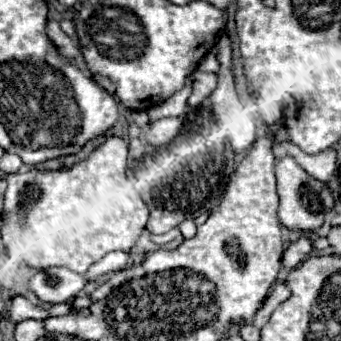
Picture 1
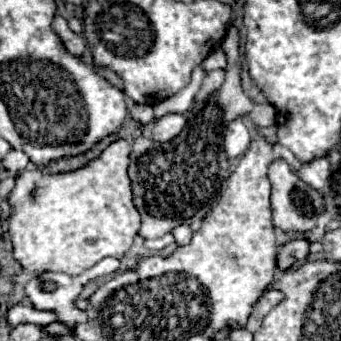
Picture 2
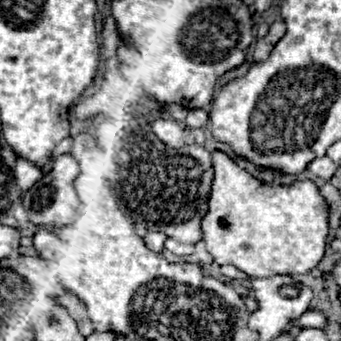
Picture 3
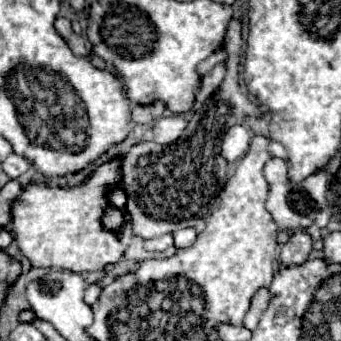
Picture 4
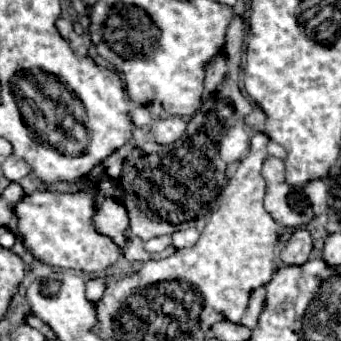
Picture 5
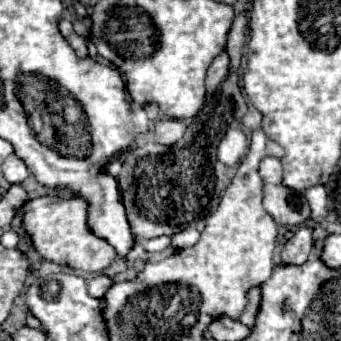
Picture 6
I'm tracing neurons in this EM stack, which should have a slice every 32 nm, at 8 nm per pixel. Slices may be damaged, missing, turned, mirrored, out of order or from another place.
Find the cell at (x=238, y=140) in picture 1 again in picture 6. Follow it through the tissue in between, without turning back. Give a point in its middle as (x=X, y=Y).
(x=232, y=150)

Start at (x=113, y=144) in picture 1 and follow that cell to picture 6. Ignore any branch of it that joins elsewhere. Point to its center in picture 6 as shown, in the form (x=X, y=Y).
(x=58, y=228)

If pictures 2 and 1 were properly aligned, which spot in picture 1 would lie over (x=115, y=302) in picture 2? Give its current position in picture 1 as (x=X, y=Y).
(x=121, y=298)

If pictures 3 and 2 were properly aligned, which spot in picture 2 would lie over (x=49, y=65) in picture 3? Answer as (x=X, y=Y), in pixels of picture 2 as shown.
(x=293, y=70)

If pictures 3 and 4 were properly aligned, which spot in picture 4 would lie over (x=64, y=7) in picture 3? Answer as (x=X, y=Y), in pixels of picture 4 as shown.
(x=278, y=12)

